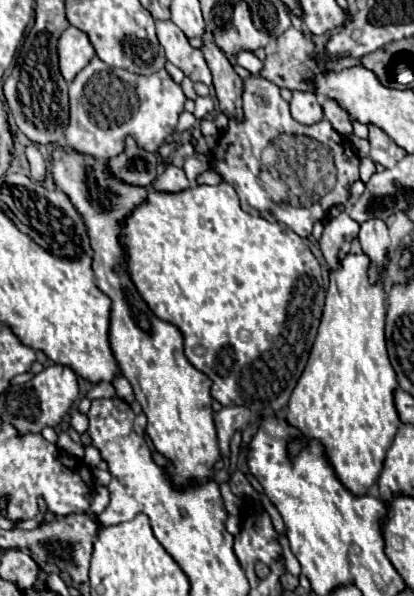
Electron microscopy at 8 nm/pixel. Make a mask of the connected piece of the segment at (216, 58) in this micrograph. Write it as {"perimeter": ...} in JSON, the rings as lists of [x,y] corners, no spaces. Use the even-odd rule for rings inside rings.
{"perimeter":[[[210,32],[202,36],[204,46],[204,58],[212,70],[214,76],[214,88],[216,88],[216,98],[220,104],[222,114],[226,114],[230,120],[242,120],[242,80],[240,76],[232,70],[232,64],[224,56],[224,52],[214,44],[214,38]]]}

